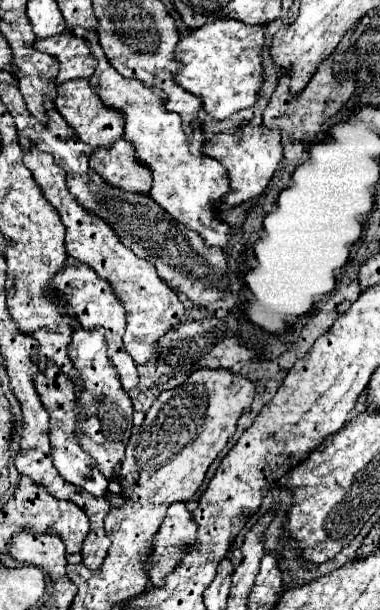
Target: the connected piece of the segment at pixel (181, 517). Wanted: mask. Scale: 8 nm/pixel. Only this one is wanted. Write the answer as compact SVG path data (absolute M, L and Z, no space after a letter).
M175 502L167 510L167 516L163 524L159 526L153 542L151 542L151 554L149 562L155 562L153 566L145 566L149 572L149 580L153 586L161 586L167 572L183 560L187 552L187 544L195 540L195 522L191 520L191 512L185 508L185 502Z

